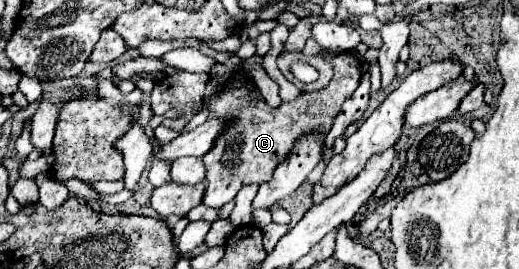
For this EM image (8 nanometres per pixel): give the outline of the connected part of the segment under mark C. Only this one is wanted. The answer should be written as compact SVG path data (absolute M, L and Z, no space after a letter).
M349 52L337 54L327 60L331 60L335 68L335 76L327 88L301 94L293 102L283 102L277 110L269 108L261 98L259 102L255 102L255 106L247 106L247 110L239 114L239 122L235 122L235 126L231 126L231 130L227 130L223 138L219 138L215 150L203 156L203 162L207 166L207 190L203 196L205 206L221 208L229 200L233 200L243 186L267 182L267 178L271 178L271 170L275 170L275 166L283 162L283 158L287 158L287 150L291 150L291 142L295 142L299 134L305 134L307 130L329 132L343 102L351 98L351 94L359 86L361 62Z

